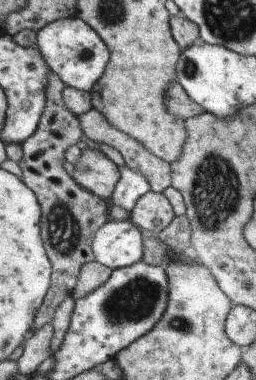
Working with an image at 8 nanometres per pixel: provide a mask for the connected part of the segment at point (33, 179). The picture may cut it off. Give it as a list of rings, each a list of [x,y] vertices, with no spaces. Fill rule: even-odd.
[[[52,70],[48,84],[47,107],[36,132],[23,142],[23,157],[18,162],[24,182],[41,201],[43,210],[41,235],[53,264],[50,290],[38,311],[34,332],[52,322],[58,304],[72,295],[76,282],[74,276],[78,276],[80,268],[96,260],[93,249],[94,239],[102,225],[111,219],[110,202],[80,186],[64,168],[66,148],[78,144],[85,131],[81,127],[80,117],[66,106],[63,94],[67,84]]]

